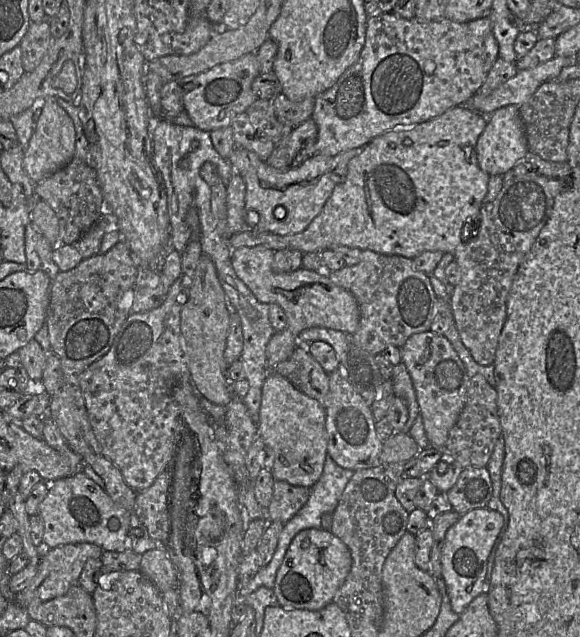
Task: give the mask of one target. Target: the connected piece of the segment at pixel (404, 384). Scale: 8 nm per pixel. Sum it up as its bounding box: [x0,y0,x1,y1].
[390,362,420,434]

